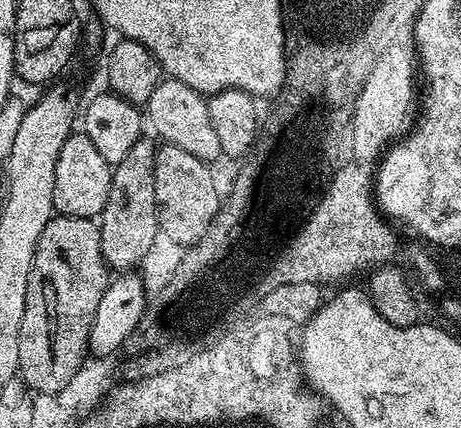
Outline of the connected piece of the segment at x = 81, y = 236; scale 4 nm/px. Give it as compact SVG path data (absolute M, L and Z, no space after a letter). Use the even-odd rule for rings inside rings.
M62 215L52 216L51 221L41 231L39 242L35 248L35 258L31 264L31 274L29 275L29 287L27 288L27 298L25 299L25 315L19 324L19 372L18 376L27 384L27 388L32 391L40 389L43 393L58 394L60 388L73 379L73 375L82 368L84 358L89 353L89 342L91 340L91 324L93 315L97 315L97 303L101 303L101 295L107 290L109 284L109 266L103 260L103 248L101 247L101 235L99 226L90 217L65 217Z

